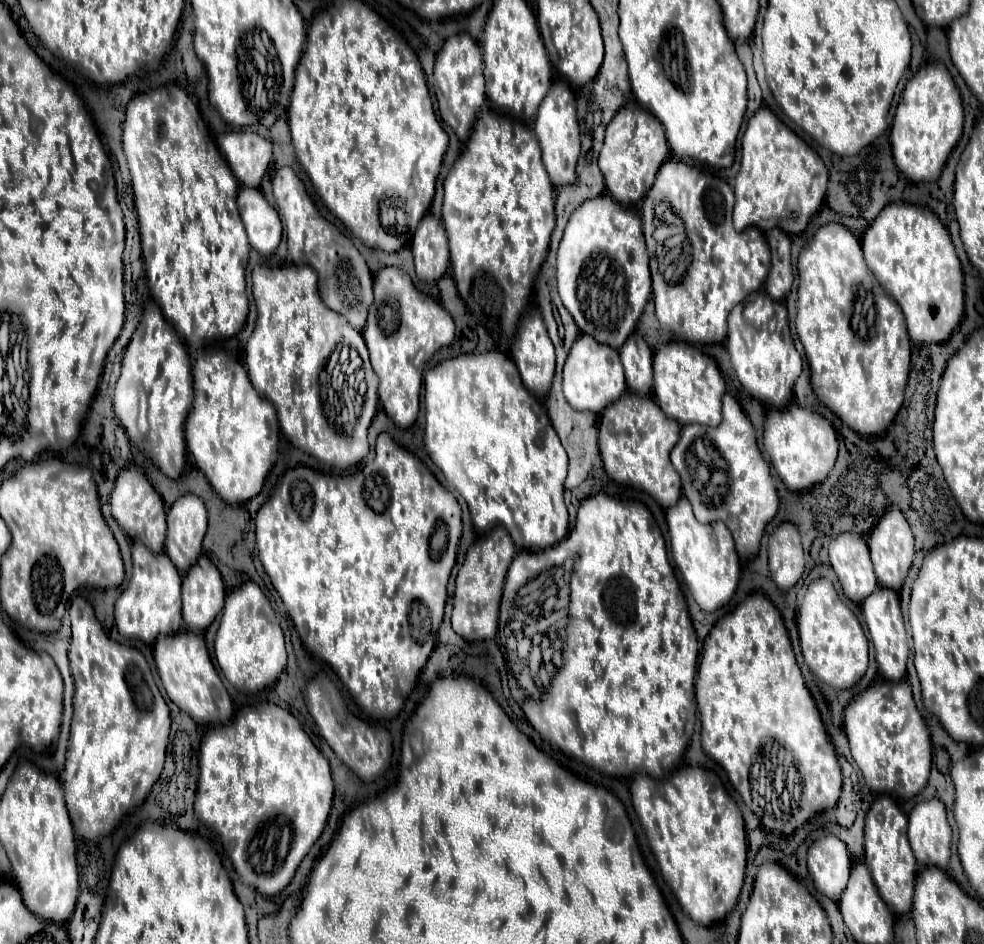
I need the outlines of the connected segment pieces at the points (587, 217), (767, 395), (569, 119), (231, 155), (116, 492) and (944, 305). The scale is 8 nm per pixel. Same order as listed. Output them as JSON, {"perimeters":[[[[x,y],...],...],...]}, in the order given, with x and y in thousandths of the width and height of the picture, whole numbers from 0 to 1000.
{"perimeters":[[[[620,206],[589,216],[579,229],[567,263],[567,309],[589,352],[600,354],[622,369],[630,369],[646,347],[646,341],[661,316],[661,280],[652,250],[652,231],[644,222],[628,216]]],[[[776,307],[764,309],[754,322],[754,333],[750,333],[748,324],[740,335],[738,369],[750,403],[774,428],[795,432],[807,422],[807,405],[815,394],[815,379],[807,369],[795,320],[785,318]]],[[[565,85],[553,108],[549,110],[549,117],[545,121],[545,129],[543,129],[543,142],[549,150],[551,157],[551,169],[553,176],[557,180],[557,186],[561,191],[561,195],[567,197],[575,197],[575,195],[583,195],[585,191],[585,169],[589,163],[589,138],[587,138],[587,125],[585,125],[585,106],[583,106],[583,97],[579,93],[579,89],[575,85]]],[[[226,142],[222,157],[234,174],[238,186],[248,195],[262,199],[276,169],[276,150],[262,142]]],[[[128,494],[122,498],[112,525],[112,534],[114,534],[114,547],[120,551],[122,559],[134,572],[144,572],[154,585],[165,583],[169,570],[169,536],[165,525],[157,519],[154,511],[150,508],[144,496]]],[[[923,214],[902,216],[878,246],[876,265],[882,284],[894,297],[896,305],[915,322],[921,337],[925,360],[939,364],[963,360],[980,331],[980,294],[965,248],[959,242],[959,237],[953,233],[953,229],[941,220]]]]}

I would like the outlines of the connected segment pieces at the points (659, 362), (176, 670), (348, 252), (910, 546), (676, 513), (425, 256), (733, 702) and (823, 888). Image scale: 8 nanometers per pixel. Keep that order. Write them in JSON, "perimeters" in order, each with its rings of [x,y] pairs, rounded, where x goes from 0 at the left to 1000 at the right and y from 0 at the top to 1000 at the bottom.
{"perimeters":[[[[679,362],[665,375],[665,422],[673,436],[689,449],[730,451],[734,447],[732,424],[738,415],[734,394],[726,379],[699,362]]],[[[187,667],[177,674],[161,674],[157,682],[157,699],[173,742],[181,750],[189,752],[201,767],[226,767],[234,763],[236,742],[220,714],[205,672]]],[[[285,178],[278,186],[278,210],[283,216],[283,227],[287,235],[291,237],[293,248],[293,269],[297,278],[311,278],[315,280],[325,294],[323,307],[329,318],[329,322],[348,333],[360,347],[368,350],[372,343],[374,326],[378,324],[378,288],[372,282],[366,267],[360,263],[360,258],[348,250],[348,246],[331,235],[317,210],[311,203],[311,197],[303,189],[303,184],[297,178]]],[[[907,536],[896,544],[892,555],[882,566],[882,581],[884,581],[884,589],[886,589],[892,619],[913,627],[917,623],[919,612],[923,608],[923,602],[927,600],[927,593],[929,593],[929,568],[927,568],[925,555],[921,553],[917,538]]],[[[693,525],[689,534],[677,540],[677,551],[679,551],[679,561],[681,561],[683,591],[701,629],[705,631],[705,636],[717,648],[726,648],[732,642],[740,640],[740,636],[746,631],[748,621],[750,621],[752,593],[750,593],[746,572],[738,555],[736,553],[728,553],[728,555],[709,553],[703,540],[703,534],[697,525]]],[[[437,225],[427,233],[421,246],[419,269],[421,269],[423,292],[429,299],[441,301],[455,288],[457,280],[455,250],[451,246],[449,233],[439,229]]],[[[767,627],[762,629],[755,638],[753,638],[747,646],[738,650],[734,657],[728,659],[728,663],[722,667],[722,672],[715,678],[715,691],[713,691],[713,699],[709,706],[709,713],[707,719],[707,748],[709,748],[709,756],[713,763],[713,792],[715,797],[726,803],[738,818],[742,828],[746,831],[746,835],[752,839],[754,847],[758,850],[758,854],[772,867],[774,875],[787,881],[795,881],[797,886],[807,883],[825,862],[835,860],[846,856],[852,845],[854,845],[854,837],[856,837],[856,818],[854,818],[854,809],[852,809],[852,801],[850,794],[835,769],[835,761],[833,754],[817,725],[815,712],[809,703],[809,695],[799,669],[799,663],[795,659],[793,648],[789,646],[789,642],[783,638],[783,633],[778,633],[774,627]]],[[[837,883],[821,898],[821,924],[827,939],[846,953],[852,953],[864,932],[866,911],[860,894],[850,883]]]]}

